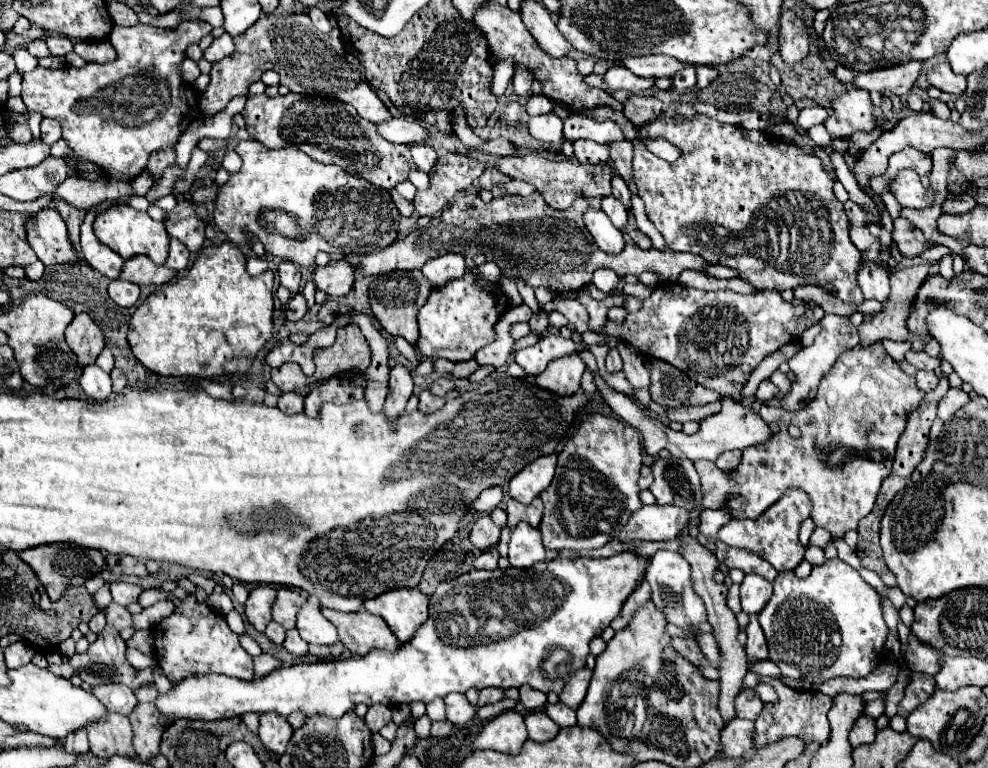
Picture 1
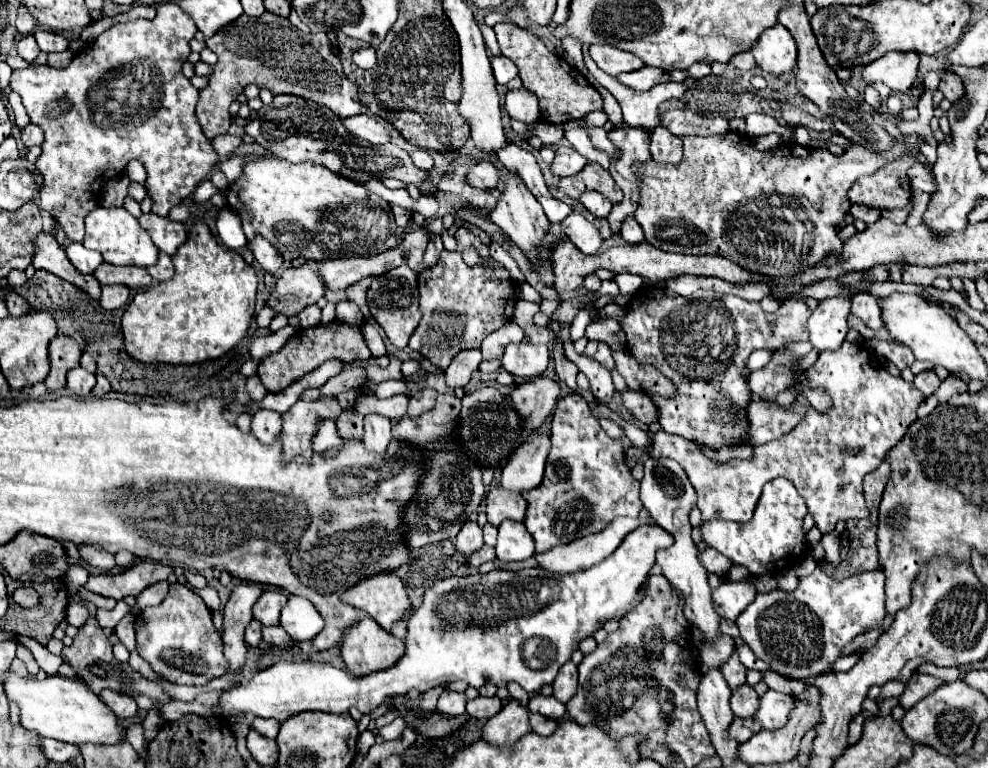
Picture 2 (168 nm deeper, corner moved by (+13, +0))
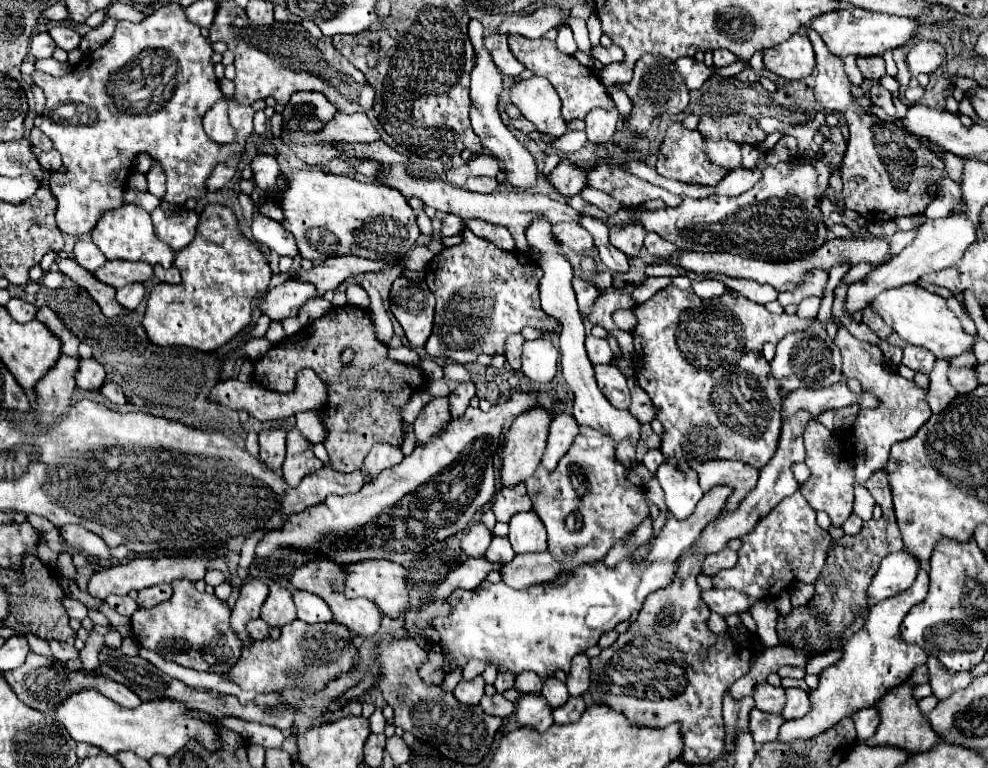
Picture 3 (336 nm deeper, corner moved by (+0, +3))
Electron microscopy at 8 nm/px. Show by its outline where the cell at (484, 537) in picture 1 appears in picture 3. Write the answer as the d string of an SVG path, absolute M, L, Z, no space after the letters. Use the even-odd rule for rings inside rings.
M476 522L476 524L470 526L470 530L464 534L460 546L462 546L462 550L464 550L468 556L482 558L484 552L488 550L490 542L492 542L492 532L490 532L482 522Z

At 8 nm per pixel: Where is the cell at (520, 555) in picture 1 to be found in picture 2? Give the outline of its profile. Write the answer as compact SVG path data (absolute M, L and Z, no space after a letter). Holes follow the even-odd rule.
M507 519L499 525L495 549L501 561L523 561L535 553L535 541L523 523Z

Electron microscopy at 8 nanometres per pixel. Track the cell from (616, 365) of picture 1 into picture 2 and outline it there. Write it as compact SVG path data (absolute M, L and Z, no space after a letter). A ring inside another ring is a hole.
M571 341L563 343L563 348L567 359L573 361L577 365L577 369L589 379L593 397L603 405L609 405L615 397L615 387L613 387L613 381L611 381L611 373L603 365L599 365L595 359L575 353Z

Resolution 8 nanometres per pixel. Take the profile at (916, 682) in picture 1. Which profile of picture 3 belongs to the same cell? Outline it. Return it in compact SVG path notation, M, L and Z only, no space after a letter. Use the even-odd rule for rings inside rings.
M928 658L926 666L928 666L928 672L930 672L932 694L940 700L948 698L958 688L966 688L972 682L972 676L968 672L964 672L964 674L948 672L948 668L944 668L936 658Z

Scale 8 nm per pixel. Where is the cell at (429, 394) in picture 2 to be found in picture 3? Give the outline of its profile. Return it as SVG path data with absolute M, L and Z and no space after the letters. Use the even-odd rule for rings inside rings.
M438 396L438 398L430 400L420 410L420 414L418 414L416 422L414 422L416 442L428 442L430 436L440 432L440 428L444 428L444 424L448 424L448 420L450 420L448 396Z

